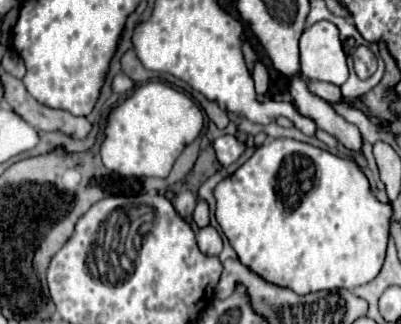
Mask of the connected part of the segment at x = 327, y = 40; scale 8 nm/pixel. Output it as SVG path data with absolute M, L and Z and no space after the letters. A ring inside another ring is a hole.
M319 21L301 35L301 73L311 81L343 85L349 77L347 55L339 29L329 21Z

